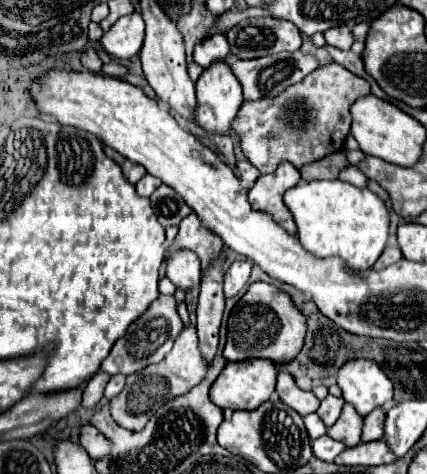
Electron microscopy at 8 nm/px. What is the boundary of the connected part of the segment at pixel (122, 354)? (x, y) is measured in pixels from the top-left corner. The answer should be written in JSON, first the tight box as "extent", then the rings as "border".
{"extent":[102,295,184,375],"border":[[[160,295],[152,305],[150,309],[140,315],[130,327],[128,327],[128,333],[126,337],[122,337],[120,341],[116,341],[116,345],[112,347],[110,355],[102,361],[102,371],[108,373],[108,375],[132,375],[132,373],[138,373],[142,371],[144,367],[148,365],[154,365],[154,363],[160,363],[164,361],[164,357],[170,353],[176,337],[180,335],[180,331],[184,329],[182,325],[182,319],[178,317],[178,311],[176,311],[176,301],[174,297],[164,297]]]}

